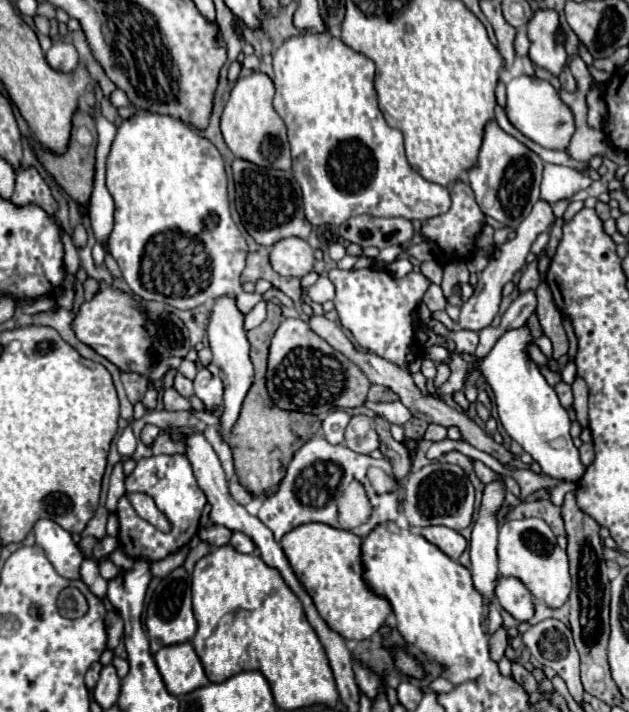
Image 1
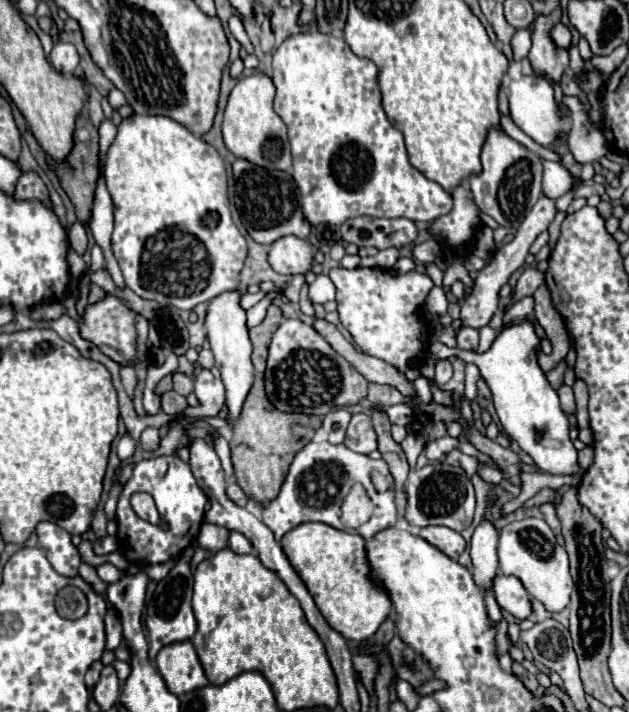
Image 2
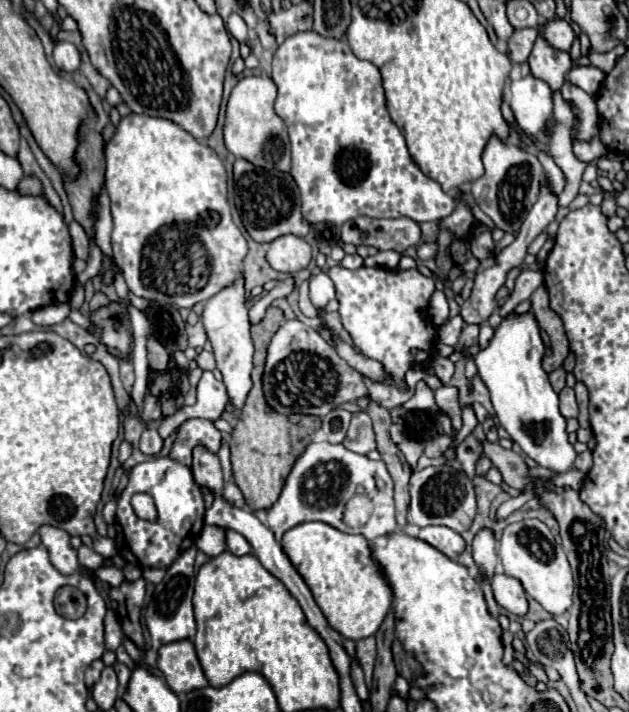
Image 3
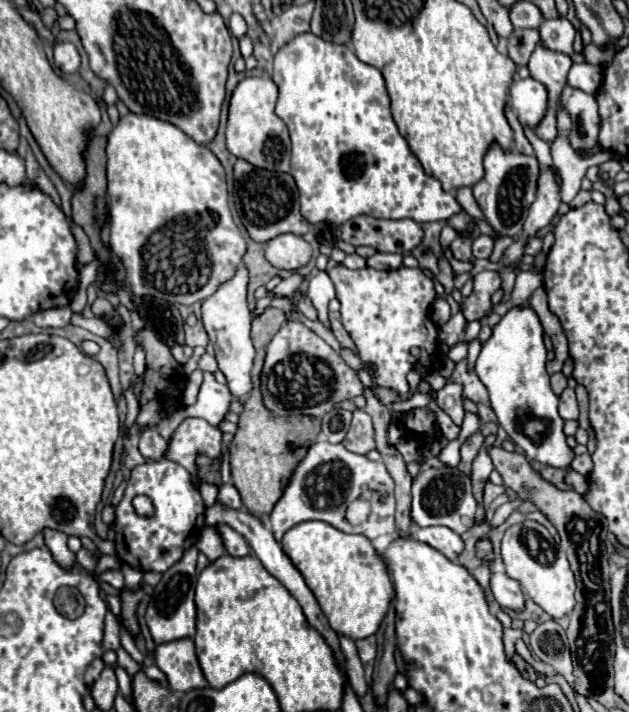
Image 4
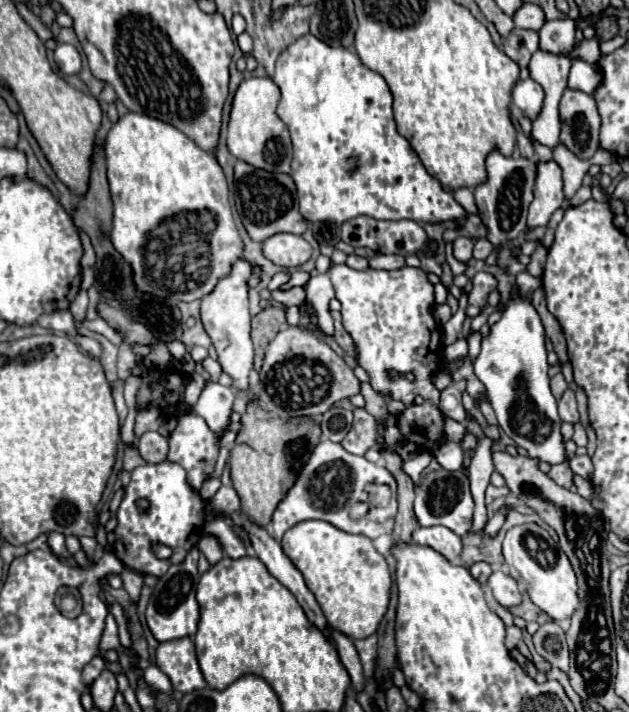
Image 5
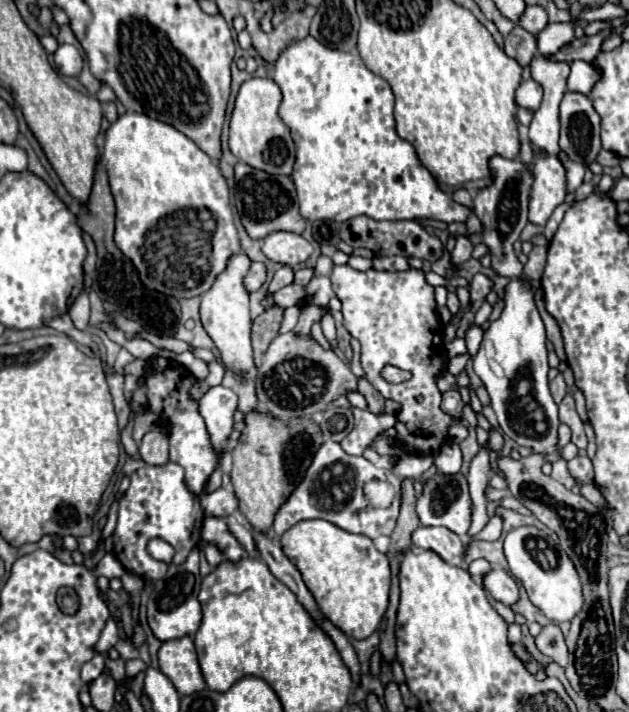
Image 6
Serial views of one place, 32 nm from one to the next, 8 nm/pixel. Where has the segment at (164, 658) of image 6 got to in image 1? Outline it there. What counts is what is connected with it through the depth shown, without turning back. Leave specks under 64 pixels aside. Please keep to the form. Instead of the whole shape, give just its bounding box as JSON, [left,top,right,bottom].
[154,642,208,696]

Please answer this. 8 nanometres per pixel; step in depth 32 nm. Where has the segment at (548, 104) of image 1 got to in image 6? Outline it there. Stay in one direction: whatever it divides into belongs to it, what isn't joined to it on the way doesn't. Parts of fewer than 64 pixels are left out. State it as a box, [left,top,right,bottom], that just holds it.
[516,80,544,110]

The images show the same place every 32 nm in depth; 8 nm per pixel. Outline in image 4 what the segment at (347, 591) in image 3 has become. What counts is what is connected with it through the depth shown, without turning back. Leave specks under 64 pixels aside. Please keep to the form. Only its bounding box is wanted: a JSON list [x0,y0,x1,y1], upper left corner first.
[282,520,394,640]

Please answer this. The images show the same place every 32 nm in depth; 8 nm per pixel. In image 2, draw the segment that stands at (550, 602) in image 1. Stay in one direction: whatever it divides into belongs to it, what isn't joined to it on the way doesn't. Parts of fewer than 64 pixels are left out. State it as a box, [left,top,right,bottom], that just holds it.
[498,518,572,612]

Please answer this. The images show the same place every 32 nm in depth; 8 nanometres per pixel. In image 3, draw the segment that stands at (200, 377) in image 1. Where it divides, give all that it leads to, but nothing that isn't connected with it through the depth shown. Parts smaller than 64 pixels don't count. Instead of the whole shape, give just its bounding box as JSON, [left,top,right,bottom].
[158,372,228,438]

